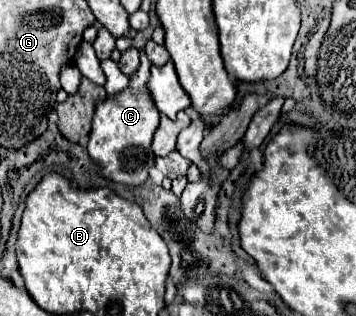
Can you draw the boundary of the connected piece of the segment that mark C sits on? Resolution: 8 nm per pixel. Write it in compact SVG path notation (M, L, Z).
M142 55L138 71L130 75L130 85L96 103L94 119L92 119L92 131L88 141L88 153L90 157L100 165L102 175L110 181L122 183L122 185L140 185L148 177L148 169L154 165L154 153L152 153L152 135L158 127L160 113L156 111L154 99L148 91L150 81L150 61Z

